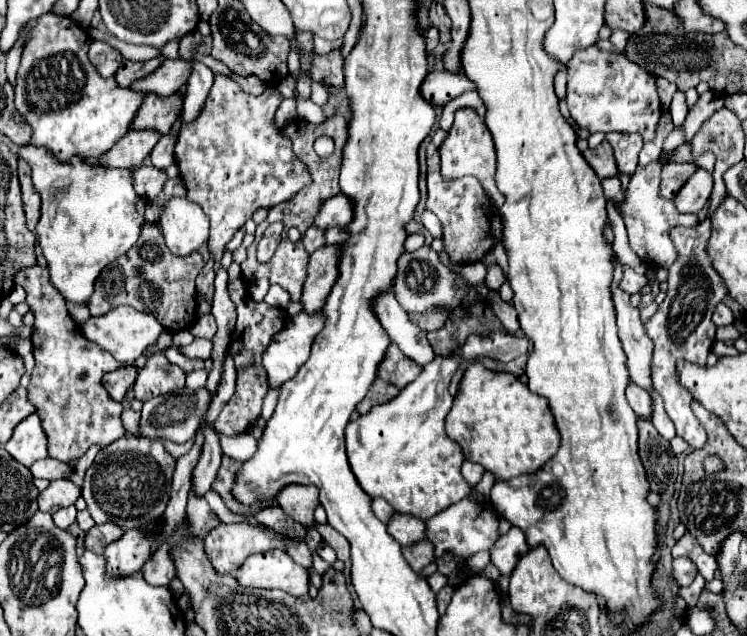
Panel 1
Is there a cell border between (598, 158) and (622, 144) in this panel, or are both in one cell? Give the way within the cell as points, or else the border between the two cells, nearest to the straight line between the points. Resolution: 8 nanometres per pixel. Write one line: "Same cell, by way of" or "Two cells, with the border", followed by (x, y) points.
Two cells, with the border (605, 140), (608, 140), (608, 143), (610, 143), (612, 149), (614, 150), (616, 165), (620, 175)

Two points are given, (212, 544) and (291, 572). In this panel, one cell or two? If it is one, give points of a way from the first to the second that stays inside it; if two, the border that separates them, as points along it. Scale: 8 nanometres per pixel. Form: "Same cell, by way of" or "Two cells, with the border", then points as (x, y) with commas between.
Two cells, with the border (235, 576), (238, 569), (250, 555), (274, 549), (286, 550)

